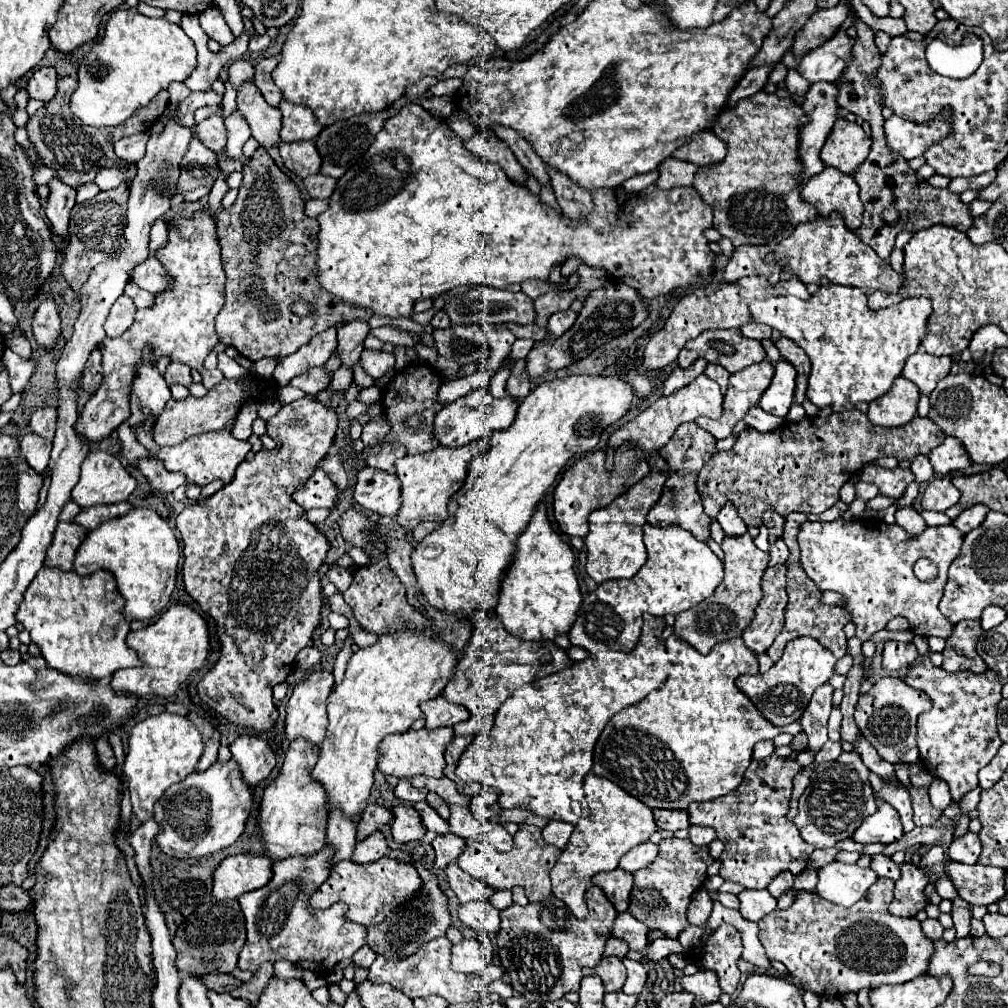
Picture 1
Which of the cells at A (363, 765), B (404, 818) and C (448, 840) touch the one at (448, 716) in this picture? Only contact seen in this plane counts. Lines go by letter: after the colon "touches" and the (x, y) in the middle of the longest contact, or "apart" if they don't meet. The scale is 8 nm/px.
A: touches (425, 700)
B: apart
C: apart

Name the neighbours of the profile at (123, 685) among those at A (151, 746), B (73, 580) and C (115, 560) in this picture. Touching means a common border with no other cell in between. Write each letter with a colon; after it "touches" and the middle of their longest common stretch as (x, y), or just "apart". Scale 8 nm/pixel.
A: apart
B: touches (135, 651)
C: touches (160, 613)

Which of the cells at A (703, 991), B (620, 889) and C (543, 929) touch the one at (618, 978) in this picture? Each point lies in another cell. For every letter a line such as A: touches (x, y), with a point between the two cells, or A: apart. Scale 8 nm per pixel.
A: apart
B: apart
C: touches (590, 966)

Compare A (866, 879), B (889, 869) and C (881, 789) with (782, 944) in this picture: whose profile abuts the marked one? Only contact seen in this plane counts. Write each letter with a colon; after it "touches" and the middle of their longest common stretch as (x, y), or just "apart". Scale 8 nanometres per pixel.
A: touches (843, 906)
B: touches (887, 877)
C: apart

